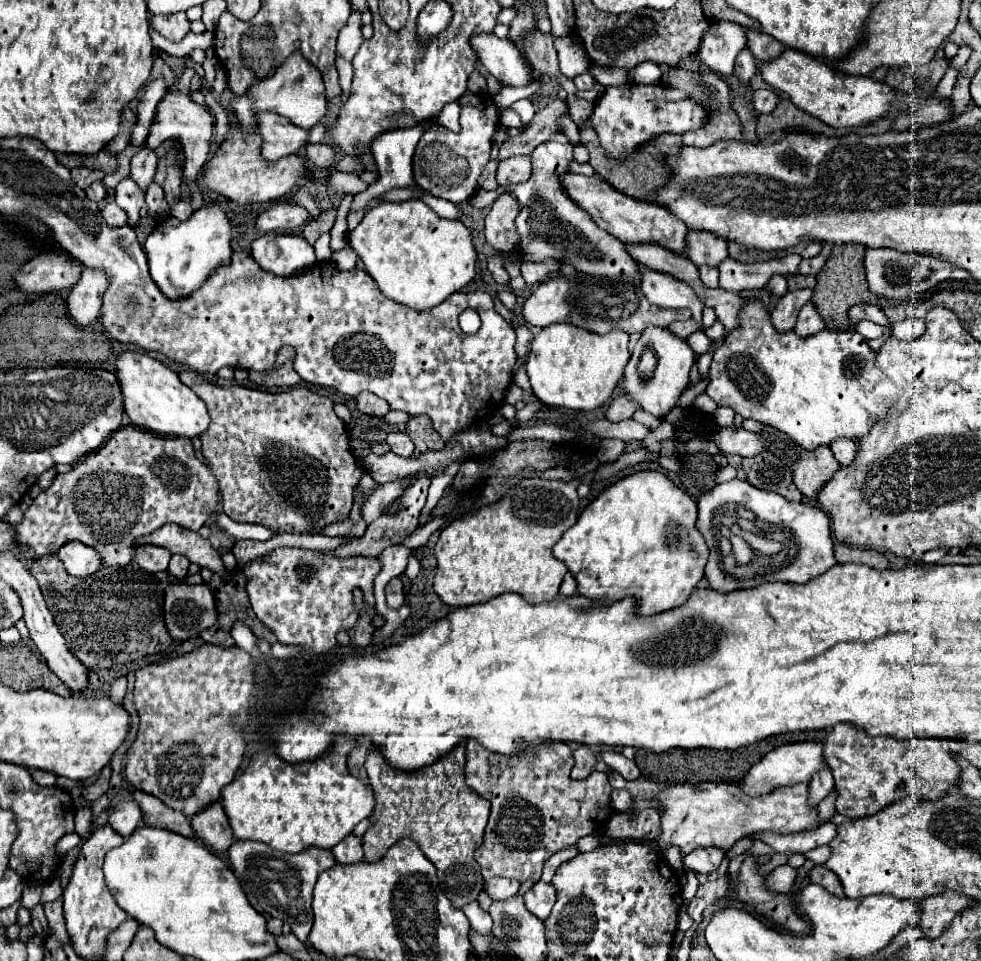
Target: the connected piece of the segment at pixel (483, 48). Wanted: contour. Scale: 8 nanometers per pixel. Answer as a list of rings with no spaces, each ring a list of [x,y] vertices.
[[[473,34],[469,38],[479,62],[505,86],[527,86],[533,70],[523,62],[515,44],[501,40],[495,34]]]

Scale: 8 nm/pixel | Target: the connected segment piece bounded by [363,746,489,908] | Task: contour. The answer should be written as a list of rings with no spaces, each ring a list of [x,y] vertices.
[[[457,746],[451,754],[435,764],[415,772],[391,768],[377,752],[369,752],[367,762],[369,786],[375,794],[375,810],[371,826],[363,836],[365,862],[377,862],[399,840],[411,838],[421,852],[433,862],[439,886],[455,908],[477,900],[483,890],[483,876],[477,868],[473,852],[483,844],[483,832],[489,818],[489,800],[483,800],[465,784],[465,748]]]

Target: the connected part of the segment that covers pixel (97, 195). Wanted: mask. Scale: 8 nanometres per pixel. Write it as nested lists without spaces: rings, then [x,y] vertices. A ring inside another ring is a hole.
[[[93,182],[93,184],[85,190],[85,194],[87,194],[87,198],[89,198],[89,200],[99,202],[99,200],[103,200],[103,198],[105,198],[107,190],[105,190],[105,186],[103,186],[101,182]]]

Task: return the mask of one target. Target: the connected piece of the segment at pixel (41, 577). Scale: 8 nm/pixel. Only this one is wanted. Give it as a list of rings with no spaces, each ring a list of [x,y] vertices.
[[[57,554],[31,562],[29,572],[39,582],[45,602],[59,632],[65,636],[69,650],[73,650],[89,672],[101,672],[125,662],[169,652],[173,638],[165,626],[163,600],[165,588],[177,580],[167,572],[151,574],[129,564],[123,568],[101,568],[85,580],[75,580],[65,572]]]

